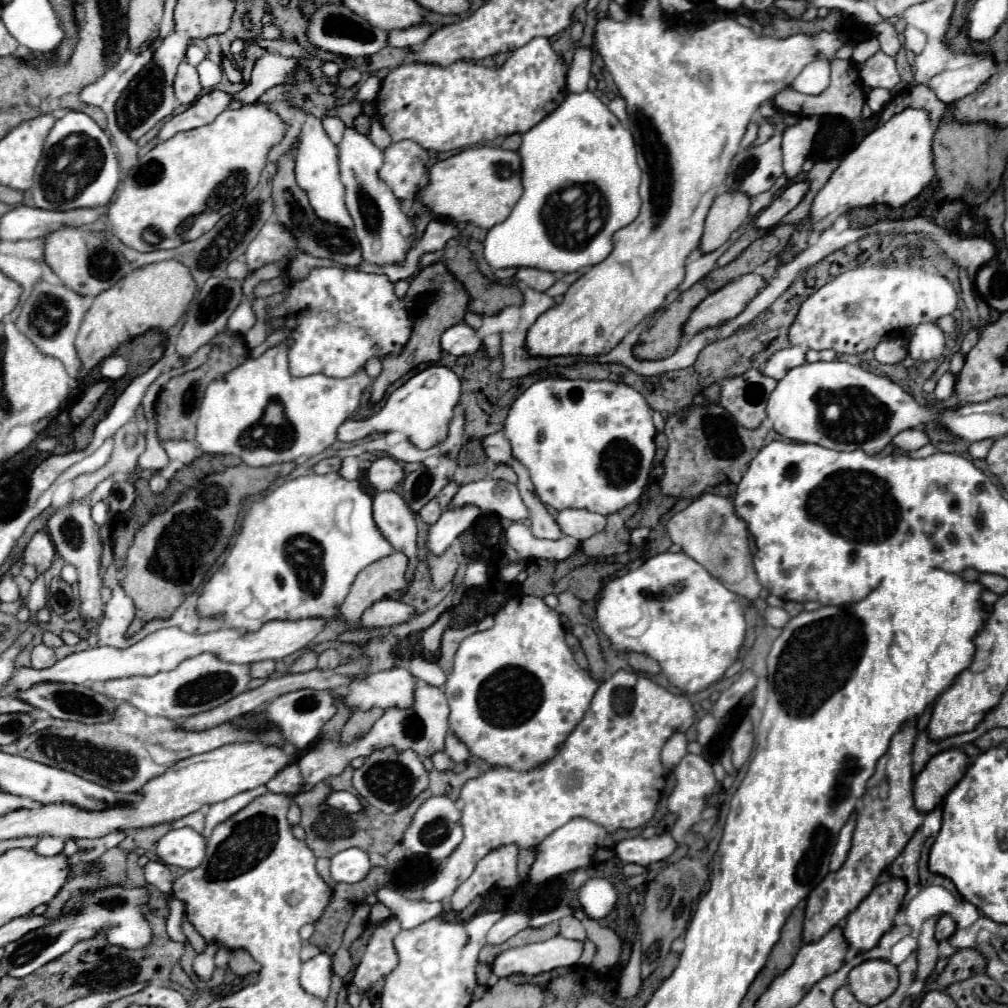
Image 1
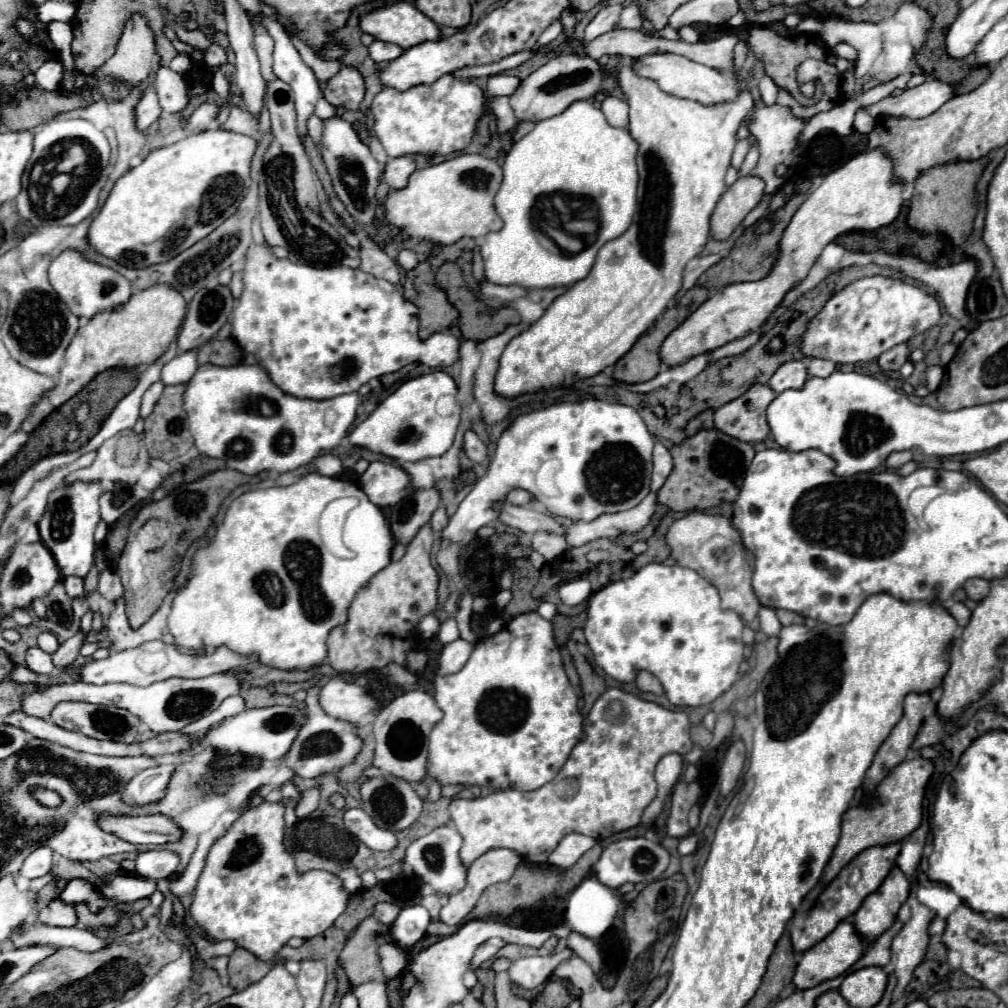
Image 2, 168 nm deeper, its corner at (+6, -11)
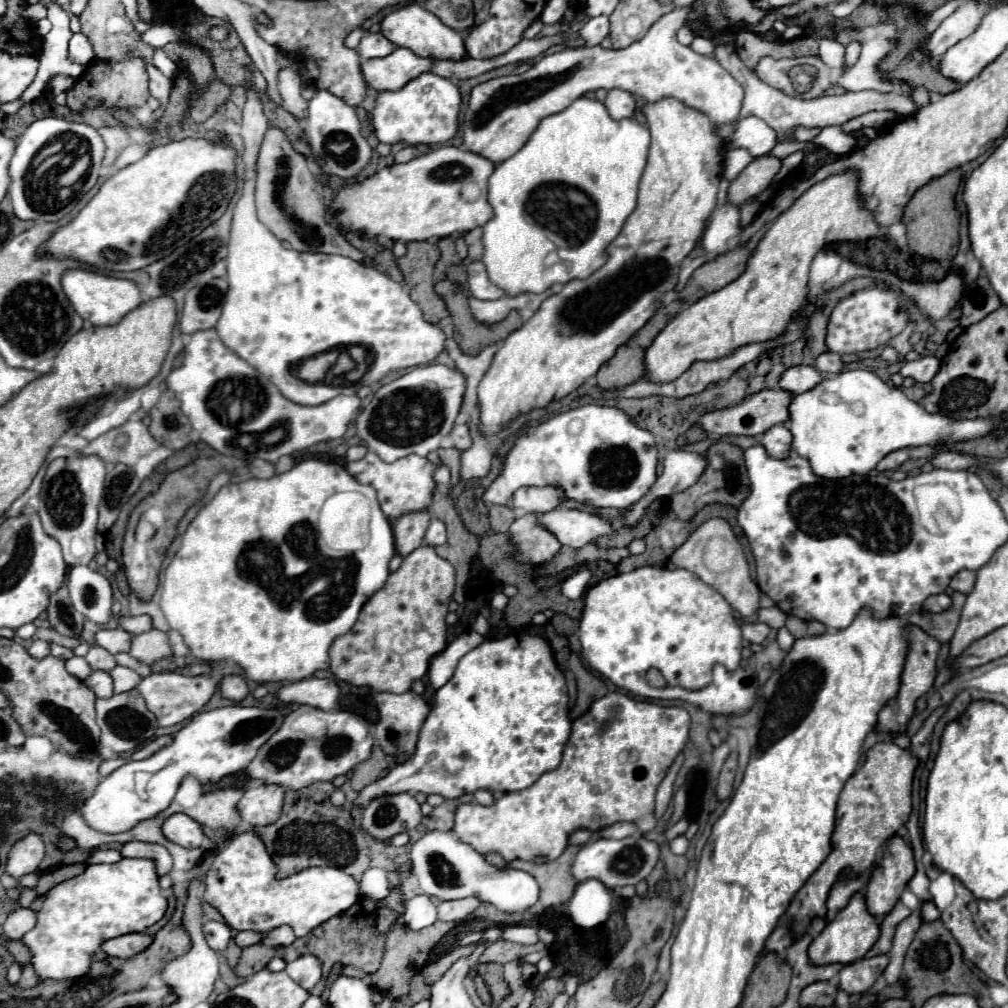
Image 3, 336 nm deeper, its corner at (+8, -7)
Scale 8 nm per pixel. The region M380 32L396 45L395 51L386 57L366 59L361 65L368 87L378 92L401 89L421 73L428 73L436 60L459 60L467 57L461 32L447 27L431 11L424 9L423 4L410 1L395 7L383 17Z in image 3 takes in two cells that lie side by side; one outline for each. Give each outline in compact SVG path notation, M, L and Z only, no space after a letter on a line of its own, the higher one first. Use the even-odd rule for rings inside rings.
M410 1L395 7L391 13L383 17L380 32L394 43L396 48L405 47L419 57L433 57L436 60L459 60L467 57L461 32L447 27L431 11L424 9L423 4Z
M405 47L395 48L386 57L366 59L361 69L368 87L381 91L397 91L435 64L433 57L419 57Z

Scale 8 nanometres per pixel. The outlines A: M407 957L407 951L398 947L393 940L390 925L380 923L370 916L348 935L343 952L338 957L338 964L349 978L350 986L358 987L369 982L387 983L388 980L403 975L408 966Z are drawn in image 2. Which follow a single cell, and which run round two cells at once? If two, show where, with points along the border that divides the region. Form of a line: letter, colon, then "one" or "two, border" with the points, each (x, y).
A: two, border (395, 944), (386, 943), (378, 950), (382, 972), (388, 979)

